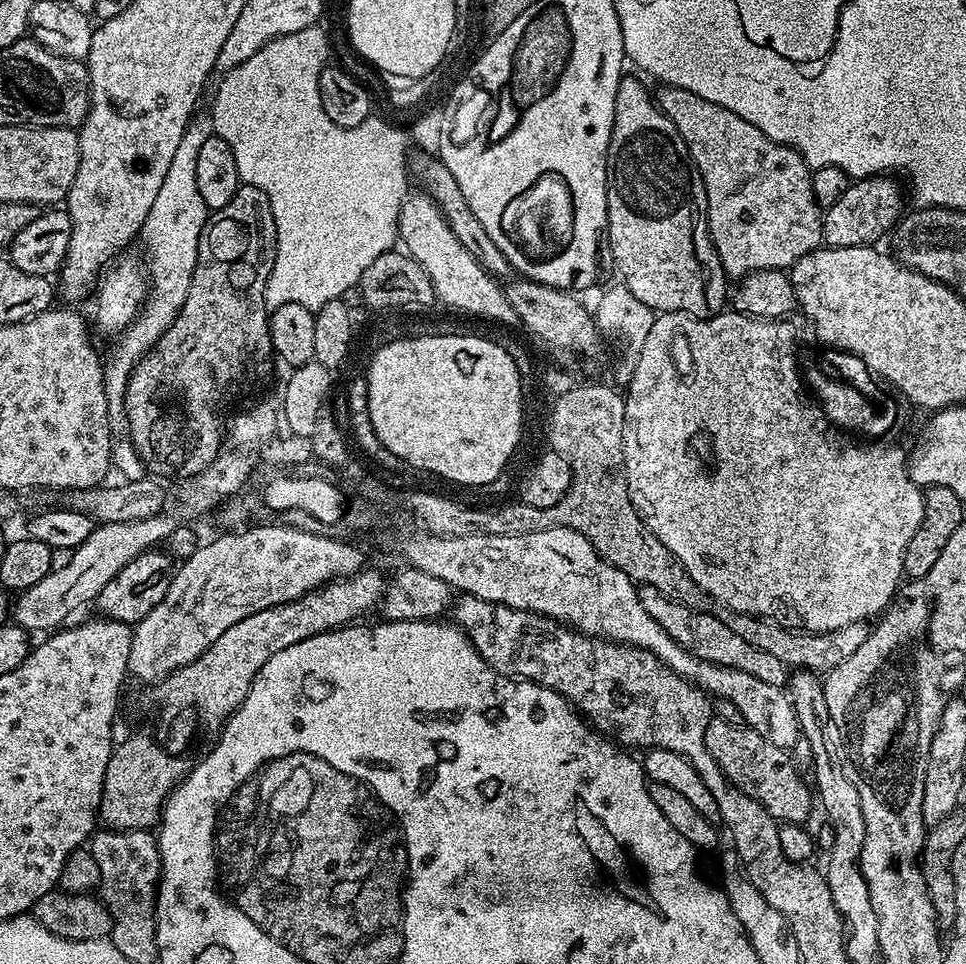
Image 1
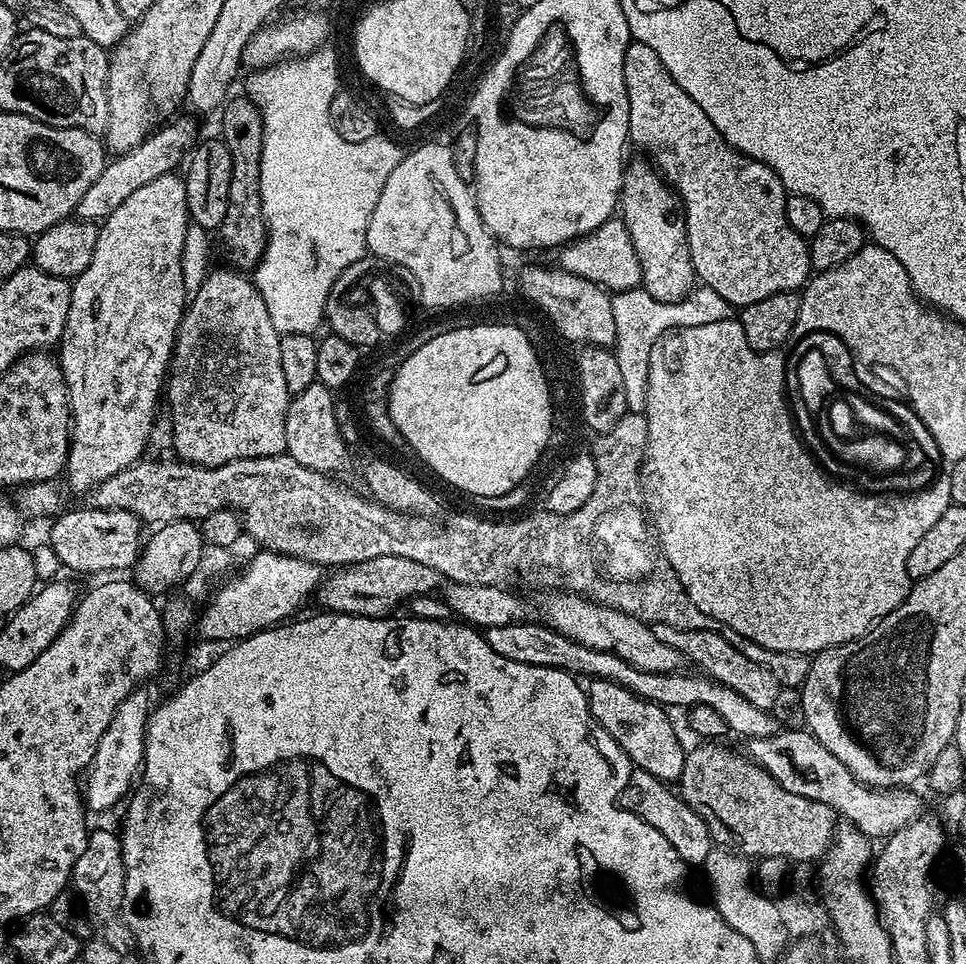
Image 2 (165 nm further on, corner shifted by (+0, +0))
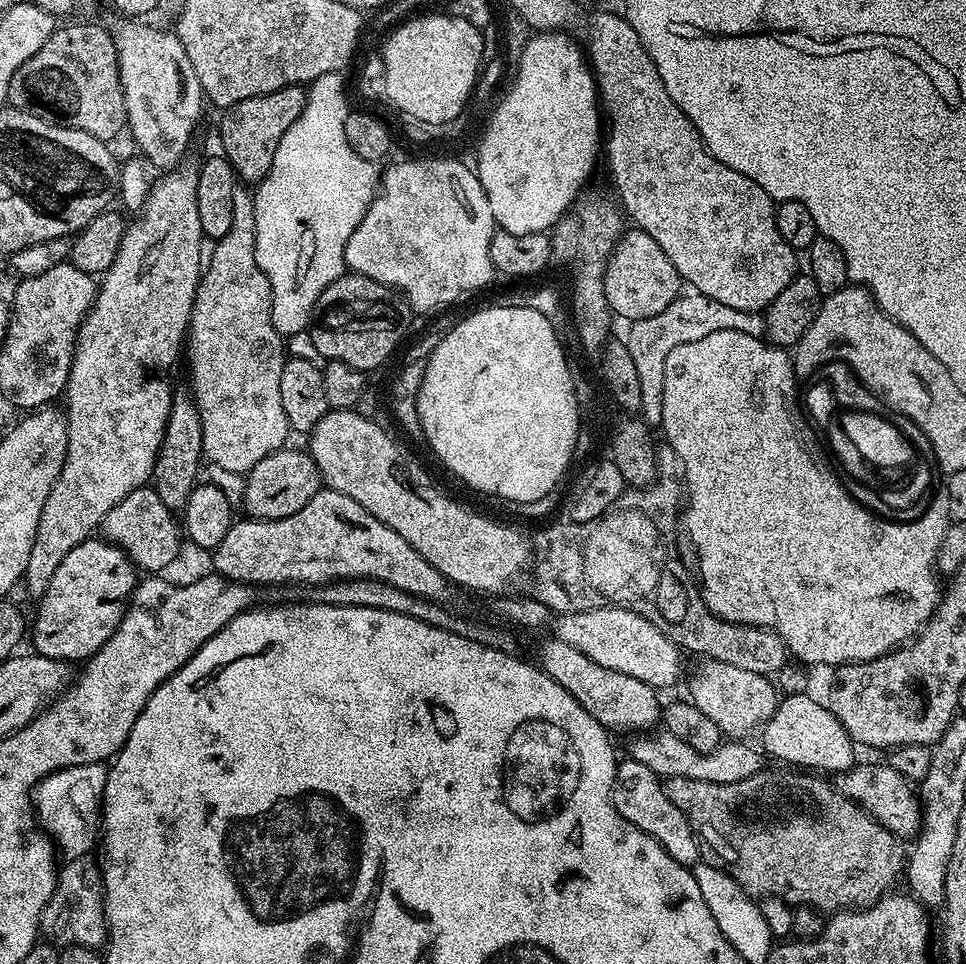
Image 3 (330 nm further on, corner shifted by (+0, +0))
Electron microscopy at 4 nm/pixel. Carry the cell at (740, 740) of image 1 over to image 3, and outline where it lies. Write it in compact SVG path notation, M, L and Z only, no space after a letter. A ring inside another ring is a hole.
M762 770L757 776L746 778L742 782L730 782L729 784L719 784L718 782L698 782L694 778L678 778L671 777L667 781L668 797L670 802L674 802L674 806L678 806L678 810L682 810L682 814L686 814L686 818L690 822L690 826L696 832L700 841L700 855L703 863L714 866L718 870L722 870L726 874L730 874L730 878L734 878L734 882L738 882L738 886L742 886L742 890L746 895L753 898L763 898L773 896L779 900L793 906L804 905L812 907L821 914L835 914L841 910L869 908L871 904L878 903L883 896L889 895L892 883L896 879L901 879L902 865L905 863L906 856L902 851L900 853L901 841L893 832L888 832L886 826L882 826L872 817L866 809L861 808L850 798L836 789L835 783L826 781L816 774L809 774L804 770L780 770L784 772L768 772Z

